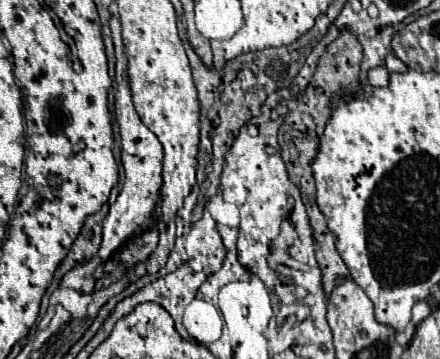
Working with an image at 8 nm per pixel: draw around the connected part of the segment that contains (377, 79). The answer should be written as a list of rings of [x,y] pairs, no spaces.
[[[386,66],[372,68],[372,70],[370,70],[368,80],[370,80],[370,84],[372,84],[372,86],[384,86],[384,84],[388,84],[388,80],[390,80],[390,72],[388,72],[388,68],[386,68]]]

